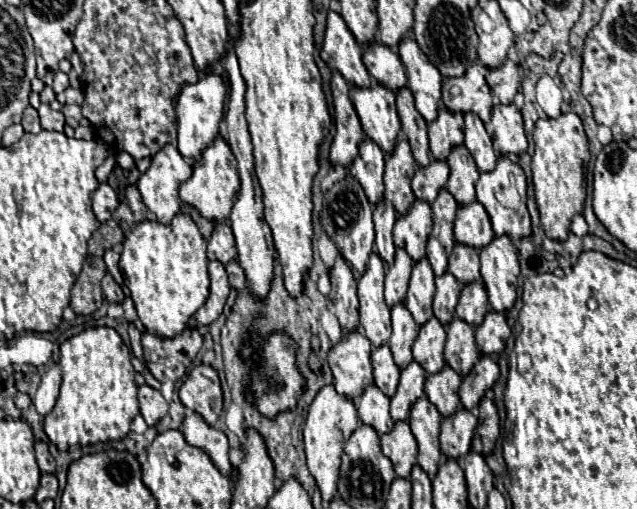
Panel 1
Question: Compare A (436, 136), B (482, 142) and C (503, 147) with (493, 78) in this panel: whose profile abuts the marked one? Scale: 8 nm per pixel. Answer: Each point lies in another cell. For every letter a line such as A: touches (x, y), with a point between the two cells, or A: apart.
A: apart
B: apart
C: touches (503, 104)

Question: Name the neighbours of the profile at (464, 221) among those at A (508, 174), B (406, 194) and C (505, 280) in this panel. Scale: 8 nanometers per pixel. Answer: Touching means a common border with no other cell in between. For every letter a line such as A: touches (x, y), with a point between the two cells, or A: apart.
A: touches (488, 215)
B: apart
C: touches (488, 243)

